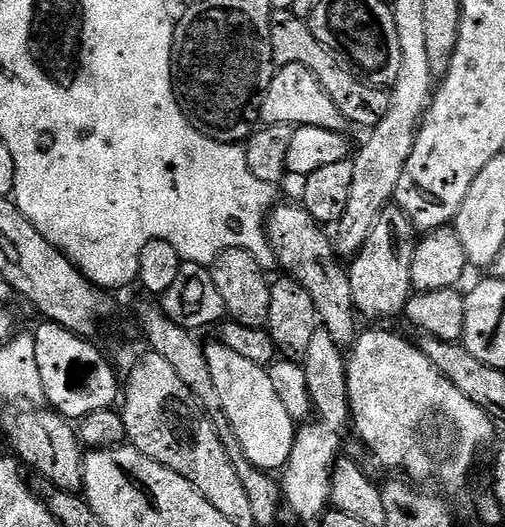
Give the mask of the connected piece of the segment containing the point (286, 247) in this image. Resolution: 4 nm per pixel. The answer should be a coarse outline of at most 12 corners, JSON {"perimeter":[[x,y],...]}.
{"perimeter":[[299,204],[266,218],[277,266],[336,345],[358,336],[348,271]]}

